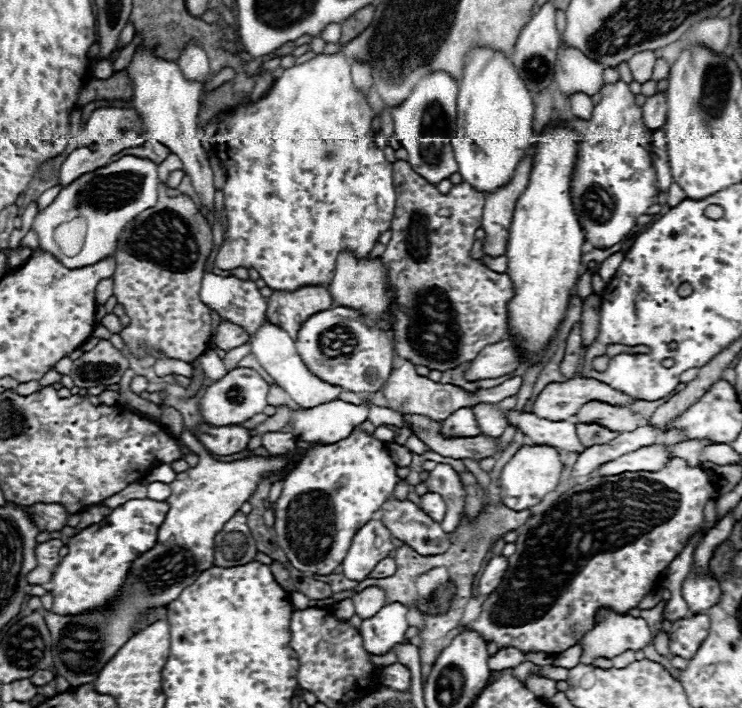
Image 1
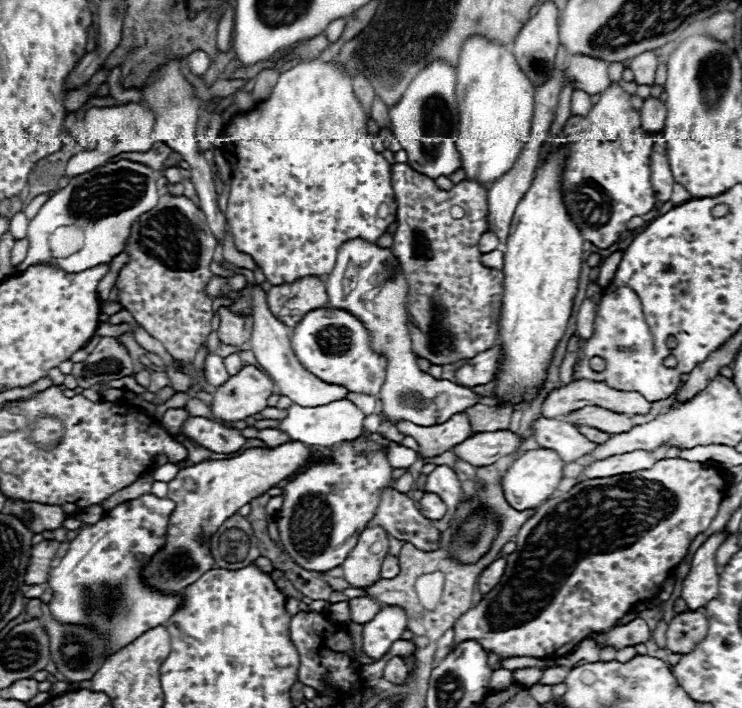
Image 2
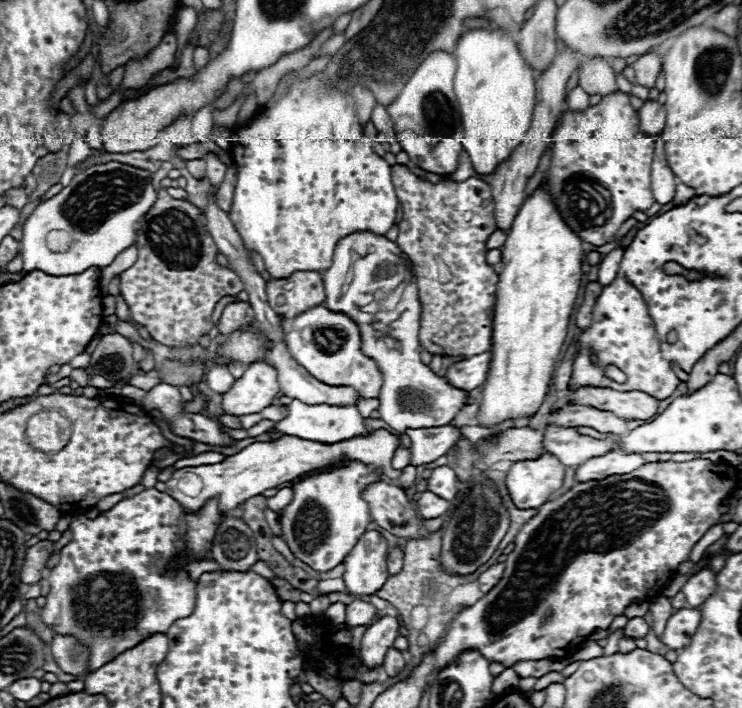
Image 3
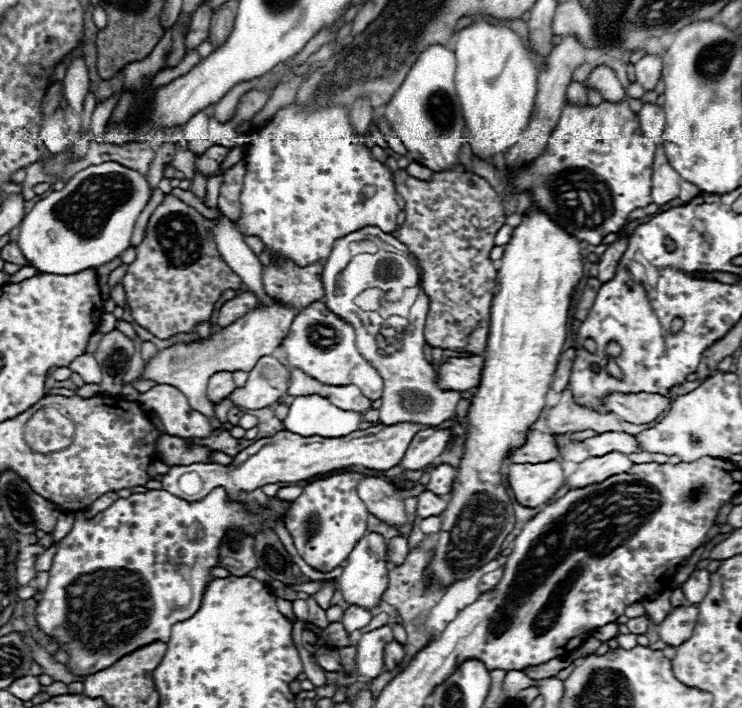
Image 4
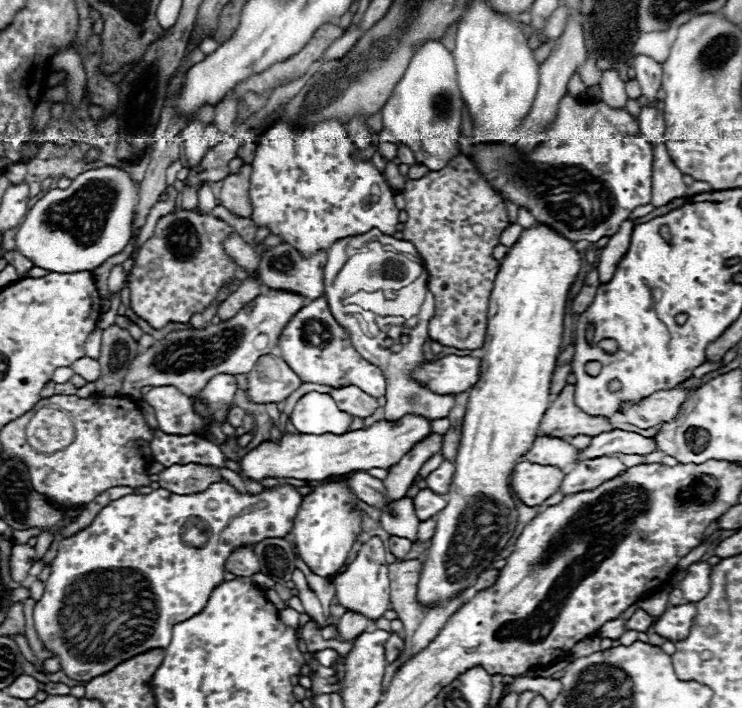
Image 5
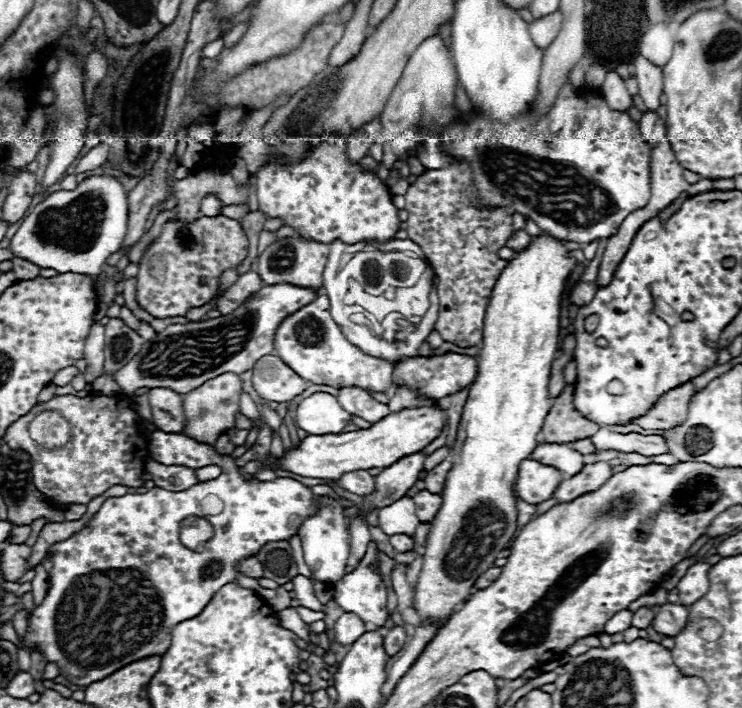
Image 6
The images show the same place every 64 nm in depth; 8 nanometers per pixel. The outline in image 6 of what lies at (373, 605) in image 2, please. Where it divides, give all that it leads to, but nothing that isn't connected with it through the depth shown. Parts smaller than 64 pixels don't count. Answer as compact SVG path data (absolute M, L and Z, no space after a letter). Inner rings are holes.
M342 614L336 624L334 624L334 642L340 646L350 646L354 644L362 634L366 632L366 626L356 618L354 614Z

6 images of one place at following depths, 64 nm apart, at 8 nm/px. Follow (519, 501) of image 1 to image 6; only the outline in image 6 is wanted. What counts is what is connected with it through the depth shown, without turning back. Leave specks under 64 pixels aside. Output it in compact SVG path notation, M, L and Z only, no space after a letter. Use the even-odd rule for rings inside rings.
M526 458L520 462L514 490L516 490L518 498L522 498L524 502L540 504L540 502L552 498L552 494L560 482L562 482L560 470Z

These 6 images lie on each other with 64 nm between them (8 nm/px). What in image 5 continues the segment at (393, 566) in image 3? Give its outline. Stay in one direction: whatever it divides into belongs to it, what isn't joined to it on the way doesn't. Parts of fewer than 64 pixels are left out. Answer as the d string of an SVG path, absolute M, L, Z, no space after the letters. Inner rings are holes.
M390 536L390 550L396 558L404 558L412 548L412 542L408 538L400 538L400 536Z

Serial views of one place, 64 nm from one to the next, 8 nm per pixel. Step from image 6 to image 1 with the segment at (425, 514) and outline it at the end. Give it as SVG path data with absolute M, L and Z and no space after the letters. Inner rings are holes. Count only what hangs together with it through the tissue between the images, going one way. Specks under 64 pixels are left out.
M428 492L422 496L420 500L420 508L432 518L432 520L442 520L444 514L446 514L446 504L444 500L440 498L440 494L434 494L434 492Z

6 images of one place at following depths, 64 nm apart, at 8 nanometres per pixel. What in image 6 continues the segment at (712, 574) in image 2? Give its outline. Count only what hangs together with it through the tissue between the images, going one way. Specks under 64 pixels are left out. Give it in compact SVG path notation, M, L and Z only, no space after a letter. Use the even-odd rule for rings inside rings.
M698 562L688 568L684 578L676 586L678 596L680 596L678 602L682 606L694 604L708 592L708 570L710 570L710 564L706 564L706 562Z

